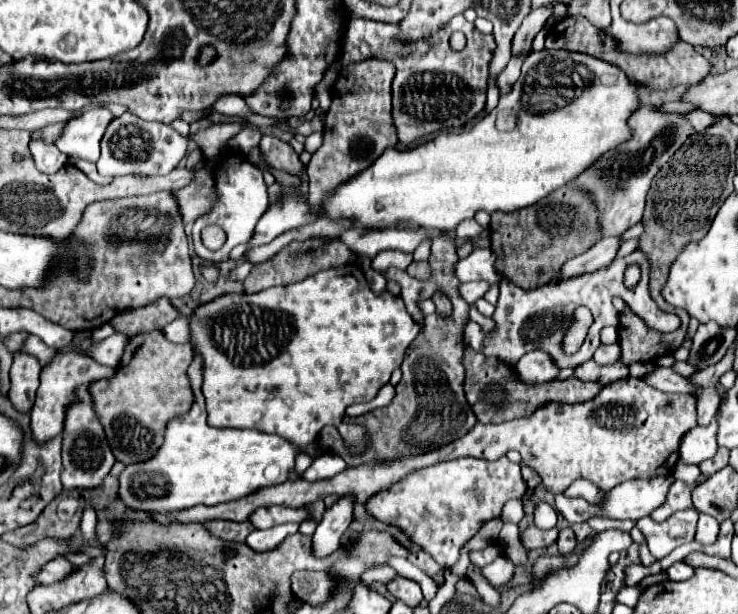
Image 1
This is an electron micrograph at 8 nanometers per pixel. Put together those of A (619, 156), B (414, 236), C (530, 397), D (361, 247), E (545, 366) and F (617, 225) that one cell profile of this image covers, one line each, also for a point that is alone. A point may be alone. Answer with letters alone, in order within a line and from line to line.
A F
B D
C
E

